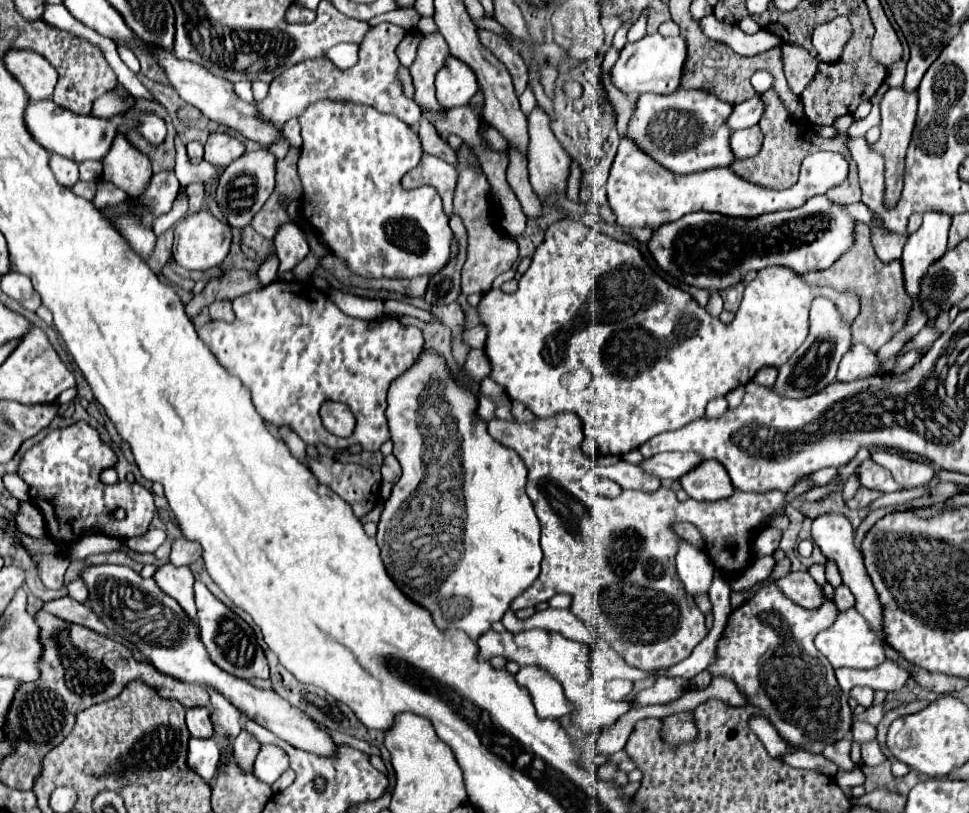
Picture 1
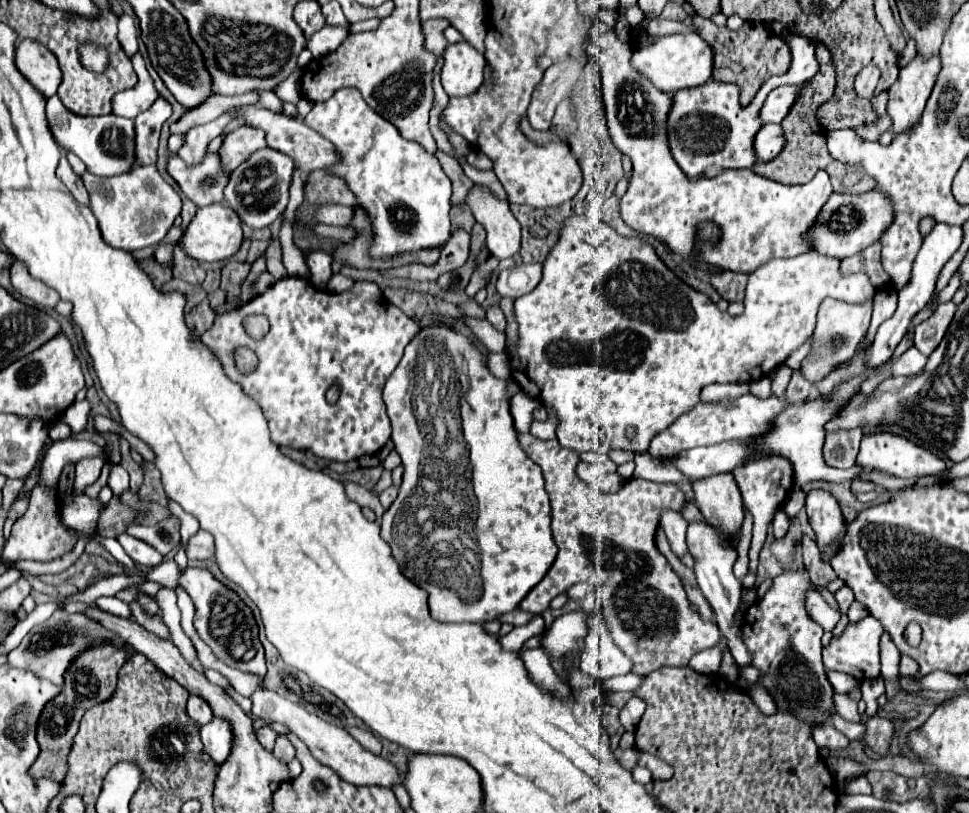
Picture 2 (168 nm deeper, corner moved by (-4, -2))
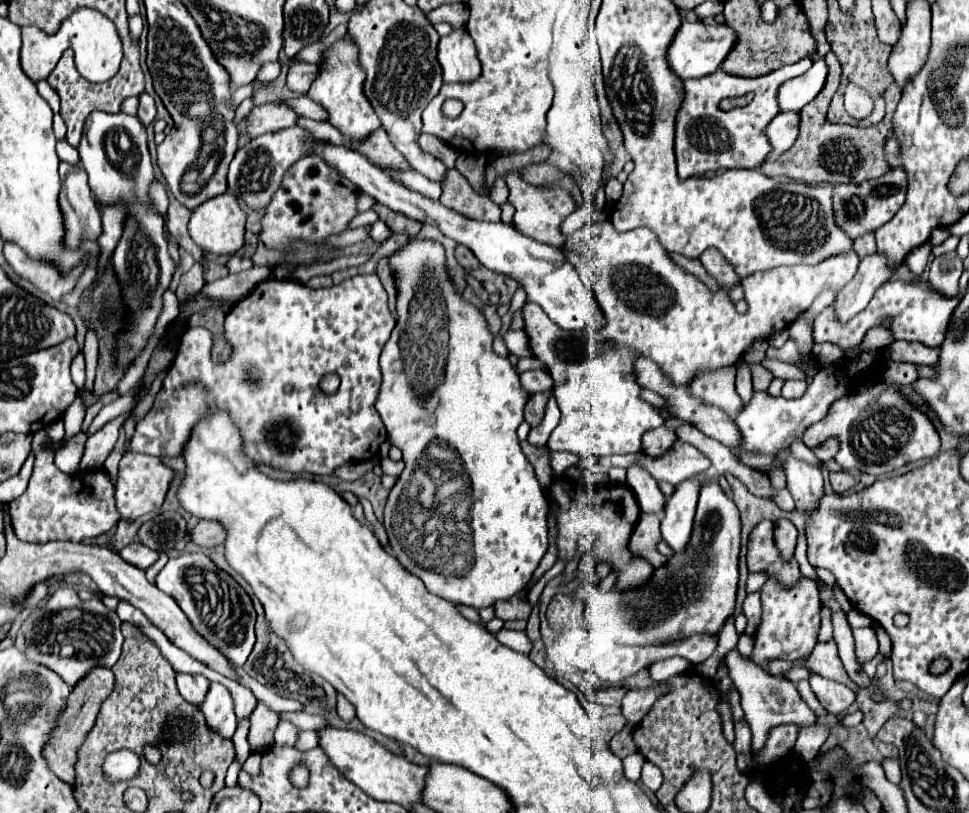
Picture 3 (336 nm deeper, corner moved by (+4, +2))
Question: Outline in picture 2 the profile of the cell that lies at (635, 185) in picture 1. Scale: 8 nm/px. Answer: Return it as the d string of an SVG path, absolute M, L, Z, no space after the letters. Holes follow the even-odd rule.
M608 31L600 37L600 53L596 55L596 61L600 65L600 93L606 109L608 135L612 143L632 161L632 173L628 175L628 191L620 199L620 215L626 221L626 225L630 225L640 233L648 233L658 241L666 241L674 255L680 255L682 259L690 259L694 253L696 225L700 221L714 221L722 229L722 239L718 245L702 243L702 251L698 251L698 257L722 269L742 271L742 273L752 273L760 265L776 257L796 257L806 253L808 247L804 245L800 235L812 225L812 221L816 221L816 213L820 213L824 201L830 197L832 186L828 174L824 170L819 170L810 184L796 185L796 187L788 187L772 179L760 177L752 169L722 171L718 177L712 177L712 179L686 177L682 169L676 165L676 161L672 159L668 141L666 141L666 115L668 115L668 103L672 95L656 91L654 85L648 85L648 81L644 81L630 67L632 51L634 51L632 43L622 45L616 39L614 31Z

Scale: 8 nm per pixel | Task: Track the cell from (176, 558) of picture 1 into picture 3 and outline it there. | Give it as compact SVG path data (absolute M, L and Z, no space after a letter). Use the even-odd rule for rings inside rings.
M202 519L194 531L192 531L192 539L196 545L200 547L216 547L220 543L224 543L226 539L226 529L218 523L218 521L210 521L210 519Z

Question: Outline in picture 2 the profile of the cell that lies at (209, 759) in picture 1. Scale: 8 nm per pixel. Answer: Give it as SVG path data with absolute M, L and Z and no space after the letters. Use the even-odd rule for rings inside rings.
M214 717L212 723L200 727L200 737L204 743L204 751L216 765L220 765L220 761L224 761L224 757L228 757L228 751L232 749L230 725Z

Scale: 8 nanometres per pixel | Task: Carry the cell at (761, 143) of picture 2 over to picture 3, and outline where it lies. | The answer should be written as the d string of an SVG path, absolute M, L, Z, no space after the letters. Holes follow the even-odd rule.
M784 111L772 119L768 125L768 139L774 145L774 153L780 155L788 151L800 131L800 111Z

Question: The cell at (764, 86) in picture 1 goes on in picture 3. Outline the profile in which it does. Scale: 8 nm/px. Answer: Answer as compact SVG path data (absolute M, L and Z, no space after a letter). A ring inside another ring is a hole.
M808 57L804 61L780 67L756 79L730 75L722 69L700 79L686 79L684 81L686 99L676 119L678 177L688 179L704 175L708 171L726 171L726 169L758 169L772 153L772 145L766 137L766 127L780 113L778 89L784 81L806 73L810 65L812 59ZM734 91L754 91L756 97L744 109L730 109L728 113L720 111L718 103L724 97L734 97Z

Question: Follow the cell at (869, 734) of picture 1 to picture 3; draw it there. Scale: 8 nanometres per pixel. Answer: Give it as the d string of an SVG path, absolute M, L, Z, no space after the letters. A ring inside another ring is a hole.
M812 675L808 681L810 681L810 687L812 687L816 699L820 701L820 705L832 715L846 711L856 699L854 691L838 681L832 681L832 679L826 679L820 675Z

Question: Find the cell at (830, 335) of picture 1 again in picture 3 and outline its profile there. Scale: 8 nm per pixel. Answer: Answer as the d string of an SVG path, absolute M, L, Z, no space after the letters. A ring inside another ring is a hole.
M872 253L860 259L854 279L844 285L844 289L836 297L836 315L840 315L842 321L848 321L856 313L860 313L872 299L876 287L888 281L894 271L896 269L888 265L888 259L882 253Z

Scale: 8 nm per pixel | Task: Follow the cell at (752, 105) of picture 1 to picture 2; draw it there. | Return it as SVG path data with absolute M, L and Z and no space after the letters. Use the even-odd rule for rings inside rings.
M790 85L790 87L778 87L770 91L766 97L762 109L760 109L760 119L762 123L780 123L788 109L792 107L792 101L796 99L796 93L802 85Z

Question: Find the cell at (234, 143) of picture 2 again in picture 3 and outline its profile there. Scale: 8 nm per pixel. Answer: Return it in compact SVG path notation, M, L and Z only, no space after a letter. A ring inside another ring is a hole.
M284 101L264 103L264 105L252 109L252 115L246 125L246 133L254 139L258 135L296 125L298 119L300 119L300 115L292 107L288 107Z

